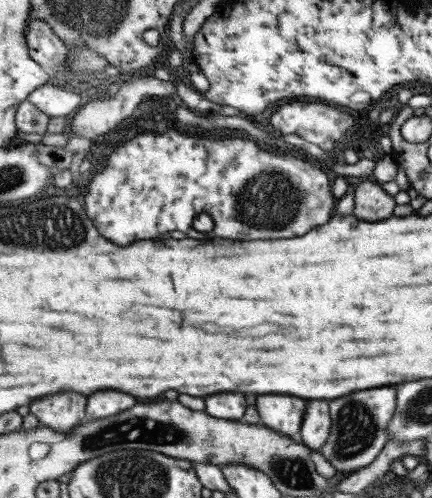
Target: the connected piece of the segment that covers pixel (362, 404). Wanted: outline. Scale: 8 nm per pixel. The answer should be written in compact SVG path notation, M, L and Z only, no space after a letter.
M370 388L329 400L331 428L328 440L318 450L336 472L356 471L369 465L388 442L388 422L396 412L396 388Z

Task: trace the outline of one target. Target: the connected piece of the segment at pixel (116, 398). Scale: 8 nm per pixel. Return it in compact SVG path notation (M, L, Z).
M116 390L96 392L96 396L90 396L90 400L92 400L92 404L87 408L85 422L122 414L124 410L130 410L140 402L136 396L132 396L128 392L116 392Z

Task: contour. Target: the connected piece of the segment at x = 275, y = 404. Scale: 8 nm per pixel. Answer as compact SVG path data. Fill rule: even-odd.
M260 396L256 406L264 424L286 436L292 436L294 440L302 441L308 401L296 396Z

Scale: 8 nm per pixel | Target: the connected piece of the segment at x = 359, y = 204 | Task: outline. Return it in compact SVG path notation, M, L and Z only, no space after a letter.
M364 182L356 188L356 208L354 214L360 216L360 220L382 220L392 216L396 203L392 195L380 188L381 184Z

